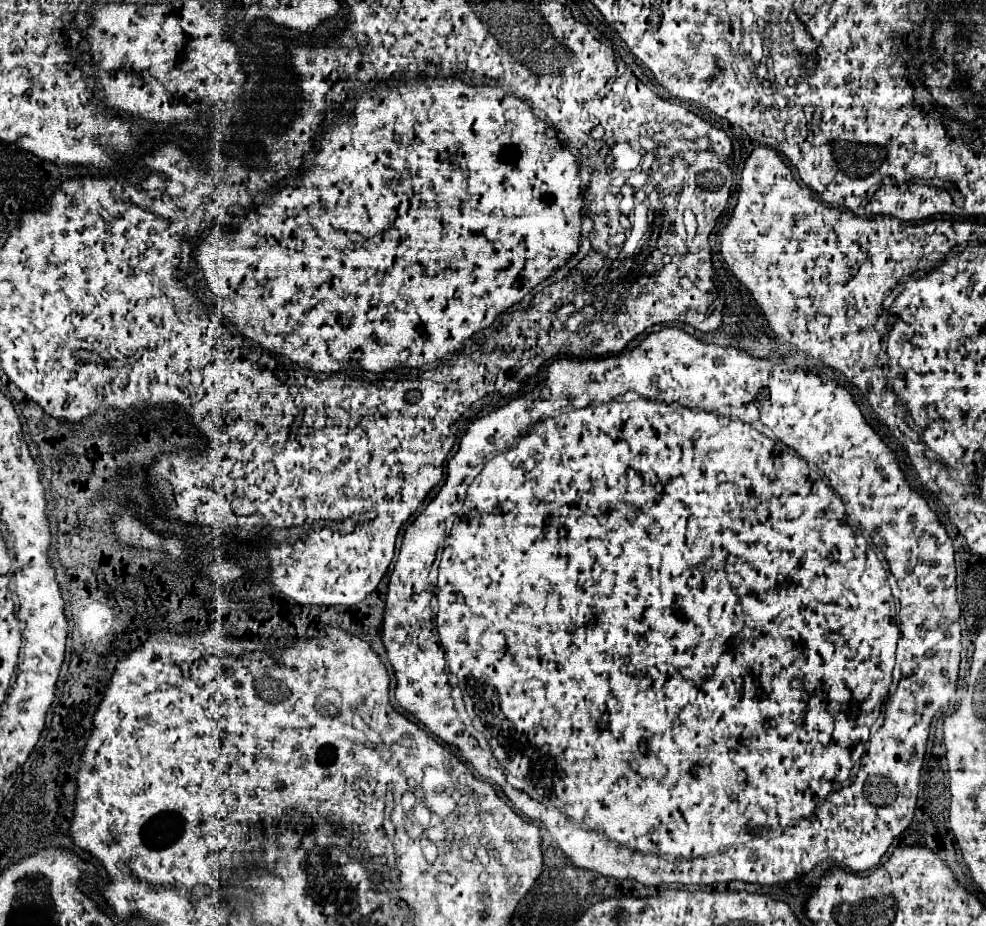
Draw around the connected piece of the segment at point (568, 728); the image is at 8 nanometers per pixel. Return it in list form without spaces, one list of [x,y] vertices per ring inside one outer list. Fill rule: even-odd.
[[[664,325],[664,327],[662,327],[662,329],[660,329],[660,331],[654,331],[654,333],[650,333],[650,335],[646,335],[646,339],[644,339],[644,341],[640,341],[640,343],[638,343],[638,345],[636,345],[636,347],[634,347],[634,349],[630,349],[630,351],[622,351],[622,353],[618,353],[618,355],[610,355],[610,357],[604,357],[604,359],[570,359],[570,357],[562,357],[562,359],[556,359],[556,361],[554,361],[554,363],[552,363],[552,365],[550,365],[550,367],[548,367],[548,369],[546,369],[546,381],[544,381],[544,383],[540,383],[540,385],[538,385],[538,387],[536,387],[536,389],[532,389],[532,391],[528,391],[528,393],[524,393],[524,395],[520,395],[520,397],[516,397],[516,399],[512,399],[512,401],[510,401],[510,403],[508,403],[508,405],[504,405],[504,407],[500,407],[500,409],[496,409],[496,411],[492,411],[492,413],[490,413],[490,415],[486,415],[486,417],[480,417],[480,419],[476,419],[476,421],[474,421],[474,423],[472,423],[472,425],[470,425],[470,429],[468,429],[468,431],[466,431],[466,435],[464,435],[464,437],[462,437],[462,441],[460,441],[460,449],[458,449],[458,453],[456,453],[456,455],[454,455],[454,457],[452,457],[452,459],[450,459],[450,471],[448,471],[448,481],[446,481],[446,483],[444,483],[444,485],[442,485],[442,487],[440,487],[440,491],[438,491],[438,495],[436,495],[436,497],[434,497],[434,499],[432,499],[432,501],[430,501],[430,503],[428,503],[428,505],[426,505],[426,509],[424,509],[424,511],[422,511],[422,513],[420,513],[420,515],[418,515],[418,517],[416,517],[416,519],[414,519],[414,521],[412,521],[412,523],[410,523],[410,525],[408,525],[408,527],[406,527],[406,533],[404,533],[404,541],[402,541],[402,547],[400,547],[400,553],[398,553],[398,561],[396,561],[396,563],[394,563],[394,571],[392,571],[392,575],[390,575],[390,585],[388,585],[388,597],[386,597],[386,607],[384,607],[384,621],[382,621],[382,643],[384,643],[384,647],[386,647],[386,655],[388,655],[388,659],[390,659],[390,663],[392,663],[392,669],[394,669],[394,675],[396,675],[396,691],[394,691],[394,693],[396,693],[396,703],[398,703],[398,705],[400,705],[400,707],[402,707],[402,709],[404,709],[404,711],[408,711],[408,713],[412,713],[412,715],[414,715],[414,717],[416,717],[416,719],[418,719],[418,721],[420,721],[420,723],[424,723],[424,725],[426,725],[426,727],[428,727],[428,729],[430,729],[430,731],[432,731],[432,733],[434,733],[434,735],[438,735],[438,738],[440,738],[440,739],[441,739],[441,740],[442,740],[442,741],[444,741],[444,743],[446,743],[446,744],[448,744],[448,745],[451,745],[451,746],[454,746],[454,747],[456,747],[456,749],[458,749],[458,753],[460,753],[460,755],[462,755],[462,759],[464,759],[464,761],[468,761],[468,763],[470,763],[470,765],[472,765],[472,767],[474,767],[474,769],[476,769],[476,771],[478,771],[478,773],[480,773],[480,775],[482,775],[482,779],[486,779],[486,781],[490,781],[490,783],[496,783],[496,785],[500,785],[500,789],[502,789],[502,791],[504,791],[504,795],[506,795],[506,797],[508,797],[508,801],[510,801],[510,803],[512,803],[512,807],[514,807],[514,809],[520,809],[520,811],[524,811],[524,815],[526,815],[526,817],[528,817],[528,819],[532,819],[532,821],[538,821],[538,823],[540,823],[540,825],[542,825],[542,827],[546,827],[546,831],[548,831],[548,833],[550,833],[550,835],[552,835],[552,839],[554,839],[554,841],[556,841],[556,845],[558,845],[558,849],[560,849],[560,851],[562,851],[562,853],[564,853],[564,855],[566,855],[566,857],[568,857],[568,859],[570,859],[570,863],[572,863],[572,865],[574,865],[574,867],[582,867],[582,869],[588,869],[588,871],[594,871],[594,873],[598,873],[598,875],[604,875],[604,877],[614,877],[614,879],[620,879],[620,881],[622,881],[622,879],[636,879],[636,881],[640,881],[640,883],[644,883],[644,885],[660,885],[660,883],[678,883],[678,885],[708,885],[708,886],[713,886],[713,885],[714,885],[714,883],[725,883],[725,884],[728,884],[728,883],[729,883],[729,882],[731,882],[731,881],[734,881],[734,879],[742,879],[742,881],[748,881],[748,883],[752,883],[752,884],[760,884],[760,885],[762,885],[762,886],[767,886],[767,885],[776,885],[776,883],[784,883],[784,881],[794,881],[794,879],[796,879],[796,877],[800,877],[800,875],[802,875],[802,873],[808,873],[808,871],[812,871],[812,869],[814,869],[814,867],[816,867],[816,865],[820,865],[820,863],[826,863],[826,861],[830,861],[830,863],[836,863],[836,865],[844,865],[844,863],[846,863],[846,865],[848,865],[848,871],[854,871],[854,873],[864,873],[864,871],[870,871],[870,869],[874,869],[874,867],[876,867],[876,865],[878,865],[878,863],[880,863],[880,859],[882,859],[882,857],[884,857],[884,853],[886,853],[886,851],[888,851],[888,847],[890,847],[890,845],[892,845],[892,843],[894,843],[894,839],[898,839],[898,837],[900,837],[900,835],[902,835],[902,833],[904,833],[904,831],[906,831],[906,827],[908,827],[908,825],[910,825],[910,823],[912,823],[912,817],[914,817],[914,813],[915,813],[915,809],[916,809],[916,802],[917,802],[917,795],[918,795],[918,792],[919,792],[919,789],[920,789],[920,778],[921,778],[921,773],[922,773],[922,763],[924,763],[924,753],[926,753],[926,743],[928,743],[928,735],[930,735],[930,725],[932,725],[932,719],[934,719],[934,715],[936,715],[936,713],[942,713],[942,711],[944,711],[944,709],[948,709],[948,707],[950,707],[950,705],[952,705],[952,701],[954,701],[954,699],[956,699],[956,691],[958,691],[958,665],[960,665],[960,623],[958,623],[958,619],[960,619],[960,607],[958,607],[958,601],[957,601],[957,596],[956,596],[956,568],[955,568],[955,559],[954,559],[954,556],[955,556],[955,550],[954,550],[954,547],[952,547],[952,541],[950,541],[950,537],[948,537],[948,535],[946,535],[946,531],[944,531],[944,527],[942,527],[942,525],[940,525],[940,521],[938,521],[938,517],[936,517],[936,513],[934,513],[934,511],[932,511],[932,509],[930,509],[930,507],[928,507],[928,505],[926,505],[926,501],[924,501],[924,499],[922,499],[922,497],[920,497],[920,495],[918,495],[918,493],[916,493],[916,491],[912,491],[912,489],[910,489],[910,485],[908,485],[908,483],[906,483],[906,479],[904,479],[904,475],[902,475],[902,471],[900,471],[900,467],[898,467],[898,463],[896,463],[896,457],[894,457],[894,453],[892,453],[892,451],[890,451],[890,449],[888,449],[888,445],[884,445],[884,441],[882,441],[882,439],[880,439],[880,437],[878,437],[878,435],[876,435],[876,431],[874,431],[874,429],[872,429],[872,427],[870,427],[870,425],[868,425],[868,423],[866,423],[866,421],[864,421],[864,417],[862,417],[862,413],[860,413],[860,409],[858,409],[858,407],[856,407],[856,403],[854,403],[854,401],[852,401],[852,397],[850,397],[850,393],[848,393],[848,391],[846,391],[846,389],[844,389],[844,387],[840,387],[840,385],[836,385],[836,383],[834,383],[834,381],[830,381],[830,379],[824,379],[824,377],[818,377],[818,375],[812,375],[812,373],[806,373],[806,371],[802,371],[802,369],[790,369],[790,367],[788,367],[788,365],[776,365],[776,367],[774,367],[774,365],[772,365],[772,363],[770,363],[770,361],[766,361],[766,359],[754,359],[754,357],[750,357],[750,355],[746,355],[746,353],[744,353],[744,351],[738,351],[738,349],[732,349],[732,347],[720,347],[720,345],[710,345],[710,343],[702,343],[702,341],[698,341],[698,339],[696,339],[696,337],[692,337],[692,335],[688,335],[688,333],[686,333],[686,331],[682,331],[682,329],[680,329],[680,327],[670,327],[670,325]],[[626,391],[635,391],[635,392],[636,392],[636,393],[638,393],[638,394],[640,394],[640,397],[638,397],[638,399],[636,399],[636,401],[630,401],[630,403],[622,403],[622,401],[612,401],[612,399],[616,399],[616,397],[620,397],[620,395],[622,395],[622,393],[626,393]],[[762,391],[766,391],[766,395],[764,395],[764,401],[762,401],[762,395],[760,395],[760,393],[762,393]],[[521,435],[524,435],[524,437],[522,437],[522,439],[520,439],[520,441],[518,441],[518,443],[516,443],[516,445],[514,445],[514,444],[515,444],[515,439],[516,439],[516,438],[517,438],[517,437],[519,437],[519,436],[521,436]],[[844,505],[846,505],[846,511],[848,511],[848,517],[850,517],[850,523],[852,523],[852,525],[854,525],[854,527],[856,527],[856,529],[858,529],[858,531],[859,531],[859,532],[860,532],[860,533],[862,533],[862,534],[864,534],[864,535],[865,535],[865,537],[866,537],[866,538],[868,538],[868,539],[870,539],[870,541],[872,541],[872,544],[871,544],[871,542],[869,542],[869,543],[868,543],[868,541],[866,541],[866,539],[864,539],[864,537],[862,537],[862,535],[860,535],[860,533],[858,533],[858,531],[856,531],[856,529],[854,529],[854,527],[852,527],[852,525],[850,525],[850,523],[848,523],[848,517],[846,517],[846,513],[844,513]],[[456,513],[458,513],[458,517],[456,517],[456,521],[454,521],[454,527],[452,527],[452,531],[450,531],[450,537],[448,537],[448,539],[446,539],[446,519],[448,519],[448,517],[452,517],[452,515],[456,515]],[[440,547],[444,547],[444,551],[442,551],[442,559],[440,559],[440,567],[438,567],[438,581],[437,581],[437,583],[436,583],[436,585],[435,585],[435,586],[436,586],[436,599],[437,599],[437,602],[438,602],[438,612],[437,612],[437,615],[436,615],[436,599],[434,599],[434,591],[432,591],[432,585],[430,585],[430,583],[428,583],[428,582],[429,582],[429,573],[430,573],[430,567],[432,567],[432,563],[434,563],[434,559],[436,559],[436,553],[438,553],[438,549],[440,549]],[[892,595],[893,595],[893,596],[894,596],[894,597],[896,597],[896,601],[898,601],[898,617],[900,617],[900,627],[898,627],[898,617],[896,617],[896,605],[894,605],[894,597],[892,597]],[[445,653],[446,653],[446,657],[448,657],[448,665],[450,665],[450,669],[452,669],[452,673],[454,673],[454,675],[456,675],[456,677],[458,677],[458,687],[460,687],[460,689],[462,689],[462,695],[464,695],[464,703],[466,703],[466,711],[468,711],[468,719],[470,719],[470,723],[472,723],[472,725],[470,725],[470,727],[466,727],[466,725],[464,725],[464,721],[462,721],[462,719],[460,719],[460,715],[458,715],[458,711],[456,711],[456,707],[454,707],[454,701],[452,701],[452,697],[450,697],[450,685],[448,685],[448,673],[446,673],[446,658],[445,658]],[[893,669],[895,669],[895,671],[894,671],[894,673],[893,673],[893,674],[896,674],[896,675],[895,675],[895,676],[901,676],[901,678],[899,678],[899,681],[898,681],[898,689],[895,689],[895,690],[894,690],[894,691],[893,691],[893,693],[892,693],[892,695],[890,695],[890,697],[888,697],[888,696],[889,696],[889,690],[890,690],[890,685],[892,685],[892,671],[893,671]]]

